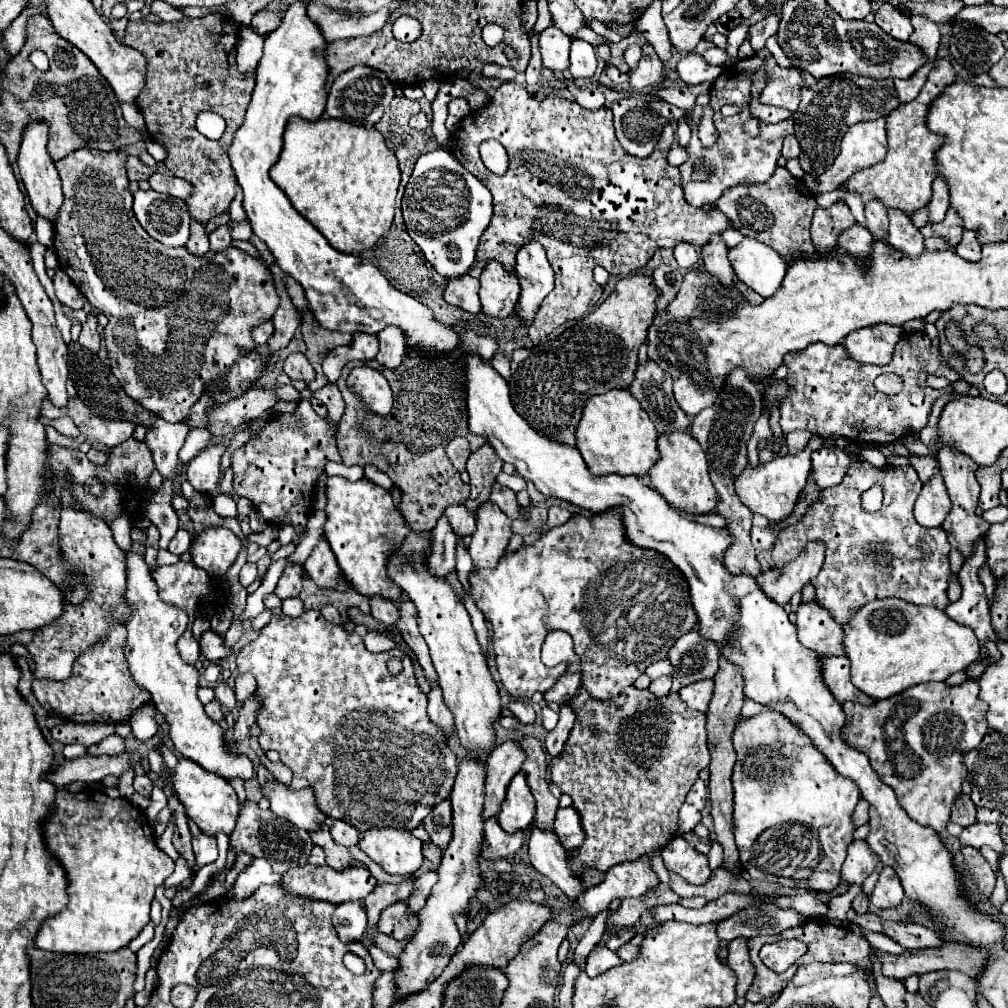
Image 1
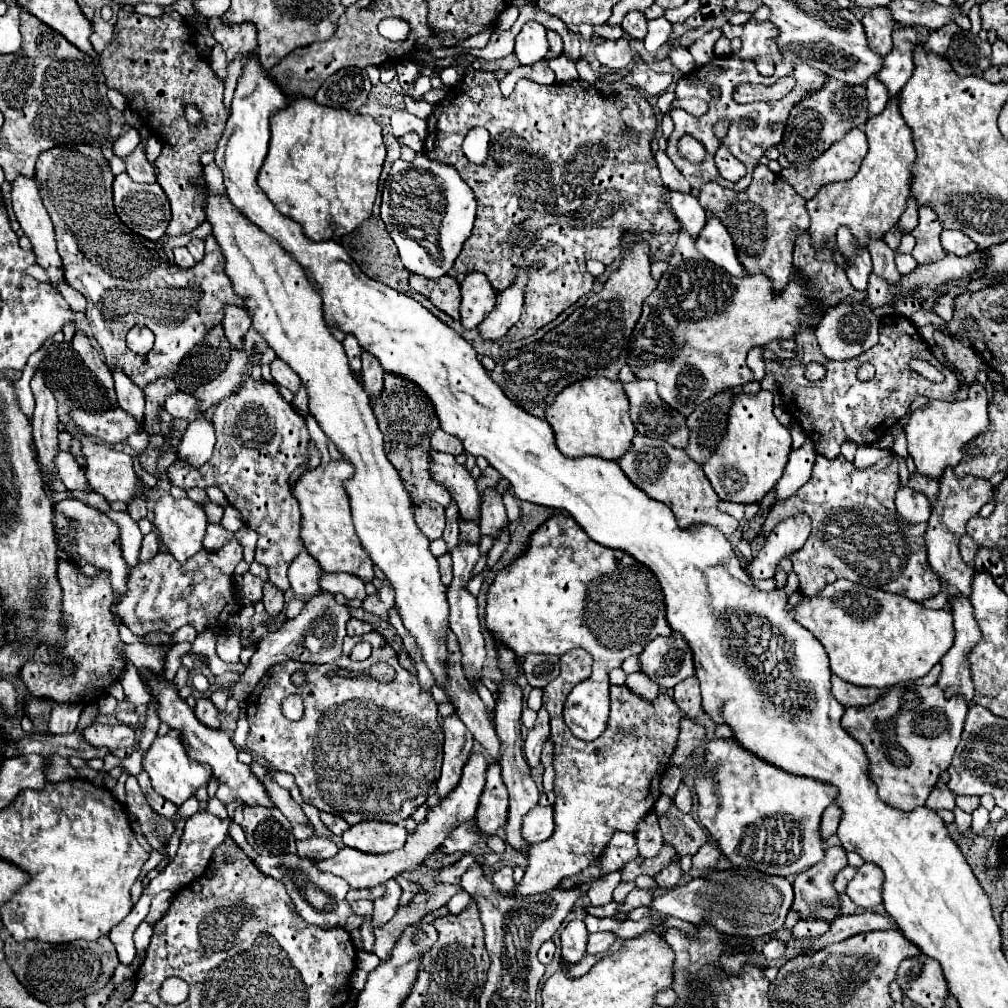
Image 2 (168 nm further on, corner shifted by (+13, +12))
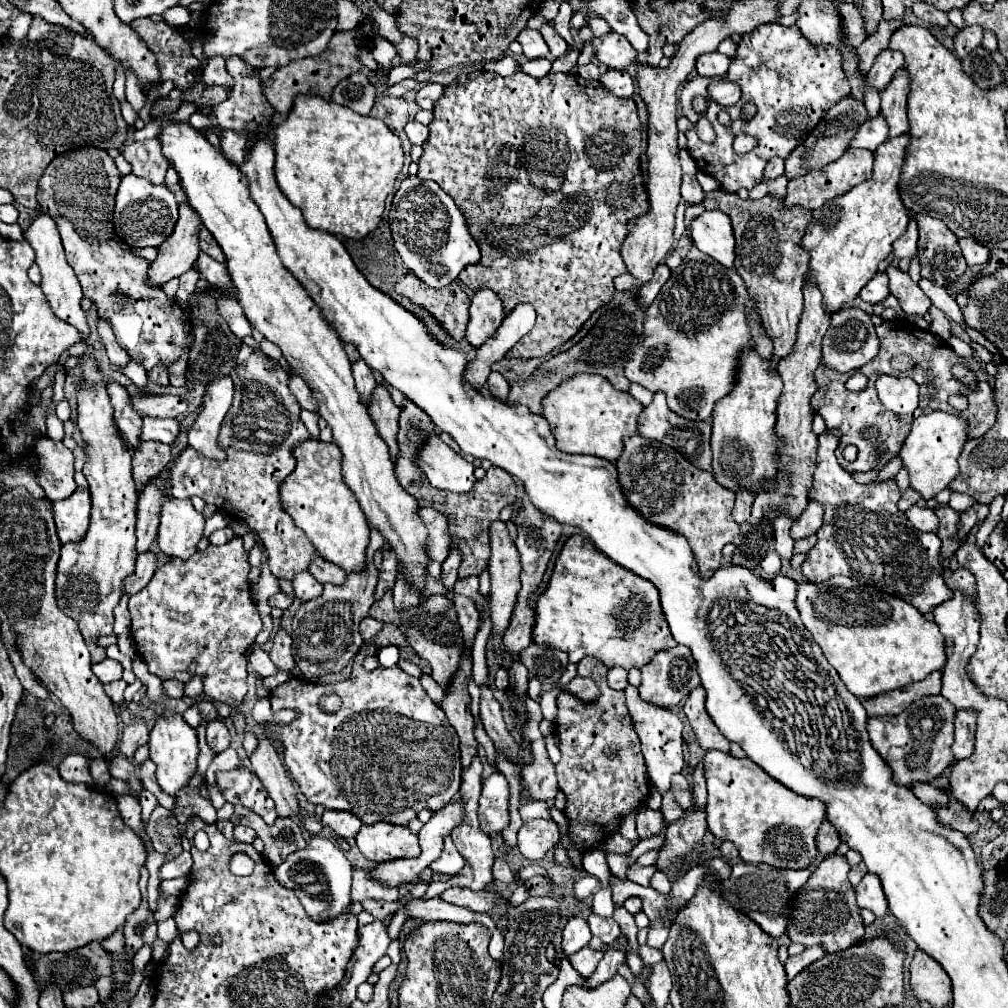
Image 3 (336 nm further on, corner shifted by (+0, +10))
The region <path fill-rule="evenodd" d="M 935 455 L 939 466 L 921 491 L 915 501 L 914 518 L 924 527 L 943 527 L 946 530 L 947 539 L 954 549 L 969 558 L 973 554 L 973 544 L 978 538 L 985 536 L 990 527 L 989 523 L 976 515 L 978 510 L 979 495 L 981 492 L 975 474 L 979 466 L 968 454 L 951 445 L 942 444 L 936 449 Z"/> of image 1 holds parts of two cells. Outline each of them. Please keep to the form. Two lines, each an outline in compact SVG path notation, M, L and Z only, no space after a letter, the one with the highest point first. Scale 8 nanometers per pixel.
M942 444L936 449L935 455L939 461L947 494L951 499L951 511L947 514L946 520L943 520L942 527L946 530L950 546L958 549L964 558L969 558L970 554L973 554L973 544L978 538L985 536L990 527L987 521L976 515L981 492L980 483L975 477L979 466L975 464L974 459L969 458L968 454L963 454L962 450L947 444Z
M940 466L921 491L915 501L914 518L924 527L940 527L951 511L951 499Z

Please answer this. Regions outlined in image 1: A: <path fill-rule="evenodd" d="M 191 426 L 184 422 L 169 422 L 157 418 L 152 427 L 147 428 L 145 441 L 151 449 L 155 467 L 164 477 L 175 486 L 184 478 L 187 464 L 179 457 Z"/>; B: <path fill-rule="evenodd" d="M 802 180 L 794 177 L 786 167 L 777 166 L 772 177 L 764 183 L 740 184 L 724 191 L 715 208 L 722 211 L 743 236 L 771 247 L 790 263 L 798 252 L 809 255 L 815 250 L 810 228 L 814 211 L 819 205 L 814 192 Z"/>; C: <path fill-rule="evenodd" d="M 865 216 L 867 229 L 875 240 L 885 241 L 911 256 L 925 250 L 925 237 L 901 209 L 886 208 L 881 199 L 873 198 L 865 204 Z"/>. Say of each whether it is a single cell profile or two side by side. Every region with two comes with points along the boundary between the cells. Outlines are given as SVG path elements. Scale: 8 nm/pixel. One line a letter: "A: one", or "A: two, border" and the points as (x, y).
A: one
B: one
C: two, border (887, 208), (887, 225), (887, 241)

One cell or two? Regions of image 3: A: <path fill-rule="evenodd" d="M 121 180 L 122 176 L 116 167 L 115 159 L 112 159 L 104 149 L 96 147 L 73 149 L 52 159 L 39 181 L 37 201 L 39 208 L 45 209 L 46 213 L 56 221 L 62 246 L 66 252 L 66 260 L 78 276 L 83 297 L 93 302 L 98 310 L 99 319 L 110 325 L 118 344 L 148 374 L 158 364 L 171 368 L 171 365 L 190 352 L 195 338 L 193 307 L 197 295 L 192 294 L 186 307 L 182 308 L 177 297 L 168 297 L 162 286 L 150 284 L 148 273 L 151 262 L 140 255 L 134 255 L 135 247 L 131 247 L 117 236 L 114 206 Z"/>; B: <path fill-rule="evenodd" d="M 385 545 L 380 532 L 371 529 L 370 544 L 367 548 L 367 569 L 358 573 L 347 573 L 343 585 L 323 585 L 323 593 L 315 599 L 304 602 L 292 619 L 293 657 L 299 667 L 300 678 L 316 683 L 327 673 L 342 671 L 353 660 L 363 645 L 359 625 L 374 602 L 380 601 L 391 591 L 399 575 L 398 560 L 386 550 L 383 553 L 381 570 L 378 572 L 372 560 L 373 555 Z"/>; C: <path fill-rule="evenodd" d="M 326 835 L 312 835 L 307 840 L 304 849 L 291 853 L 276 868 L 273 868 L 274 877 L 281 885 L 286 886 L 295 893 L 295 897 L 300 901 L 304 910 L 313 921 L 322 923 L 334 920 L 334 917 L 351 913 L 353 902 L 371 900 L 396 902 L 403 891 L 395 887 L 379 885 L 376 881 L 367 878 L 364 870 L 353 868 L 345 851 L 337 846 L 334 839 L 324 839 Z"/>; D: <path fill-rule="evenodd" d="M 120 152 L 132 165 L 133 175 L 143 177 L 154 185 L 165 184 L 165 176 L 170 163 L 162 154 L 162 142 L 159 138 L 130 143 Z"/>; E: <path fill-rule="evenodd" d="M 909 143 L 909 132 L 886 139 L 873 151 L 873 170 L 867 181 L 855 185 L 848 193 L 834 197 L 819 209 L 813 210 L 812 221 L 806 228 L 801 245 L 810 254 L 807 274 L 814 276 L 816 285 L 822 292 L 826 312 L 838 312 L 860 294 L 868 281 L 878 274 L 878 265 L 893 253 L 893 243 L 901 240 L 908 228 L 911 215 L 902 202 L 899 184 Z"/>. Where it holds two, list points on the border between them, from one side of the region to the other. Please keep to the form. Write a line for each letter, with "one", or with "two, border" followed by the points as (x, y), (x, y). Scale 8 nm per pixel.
A: one
B: two, border (379, 572), (373, 592), (373, 599), (375, 601)
C: two, border (353, 868), (349, 893), (352, 902)
D: one
E: one

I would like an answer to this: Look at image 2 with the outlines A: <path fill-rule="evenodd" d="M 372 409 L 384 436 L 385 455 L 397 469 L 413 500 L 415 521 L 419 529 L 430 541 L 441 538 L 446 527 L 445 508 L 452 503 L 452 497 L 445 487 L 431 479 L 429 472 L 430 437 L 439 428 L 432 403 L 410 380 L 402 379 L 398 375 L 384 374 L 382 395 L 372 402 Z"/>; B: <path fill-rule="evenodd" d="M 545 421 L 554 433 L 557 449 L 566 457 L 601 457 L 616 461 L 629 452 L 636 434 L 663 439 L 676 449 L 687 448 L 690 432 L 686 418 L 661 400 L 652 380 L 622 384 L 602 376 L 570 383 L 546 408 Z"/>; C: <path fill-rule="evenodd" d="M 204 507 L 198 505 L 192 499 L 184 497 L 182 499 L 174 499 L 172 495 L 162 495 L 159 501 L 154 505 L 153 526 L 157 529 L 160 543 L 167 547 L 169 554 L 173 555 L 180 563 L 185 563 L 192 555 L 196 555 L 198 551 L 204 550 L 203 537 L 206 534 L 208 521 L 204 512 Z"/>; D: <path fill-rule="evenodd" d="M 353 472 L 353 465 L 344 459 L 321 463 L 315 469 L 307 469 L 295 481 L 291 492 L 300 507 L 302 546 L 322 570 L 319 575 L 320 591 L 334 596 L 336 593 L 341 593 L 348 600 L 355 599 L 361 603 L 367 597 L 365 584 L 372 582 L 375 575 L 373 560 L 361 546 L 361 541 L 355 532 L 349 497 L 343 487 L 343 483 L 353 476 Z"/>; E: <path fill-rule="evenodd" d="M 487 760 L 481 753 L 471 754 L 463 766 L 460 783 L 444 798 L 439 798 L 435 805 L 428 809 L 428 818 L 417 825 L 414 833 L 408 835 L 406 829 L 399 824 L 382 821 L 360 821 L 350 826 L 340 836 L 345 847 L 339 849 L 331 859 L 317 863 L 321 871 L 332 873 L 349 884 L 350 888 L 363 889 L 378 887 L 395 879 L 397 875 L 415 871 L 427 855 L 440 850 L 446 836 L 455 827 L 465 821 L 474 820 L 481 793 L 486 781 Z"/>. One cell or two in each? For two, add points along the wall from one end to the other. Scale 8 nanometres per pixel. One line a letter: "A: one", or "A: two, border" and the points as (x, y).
A: two, border (414, 506), (423, 501), (433, 500), (444, 508)
B: two, border (624, 384), (624, 393), (629, 401), (629, 418), (633, 423), (636, 433)
C: one
D: two, border (322, 572), (349, 572), (365, 582)
E: two, border (408, 835), (402, 847), (389, 852), (366, 853), (362, 850), (346, 846)

